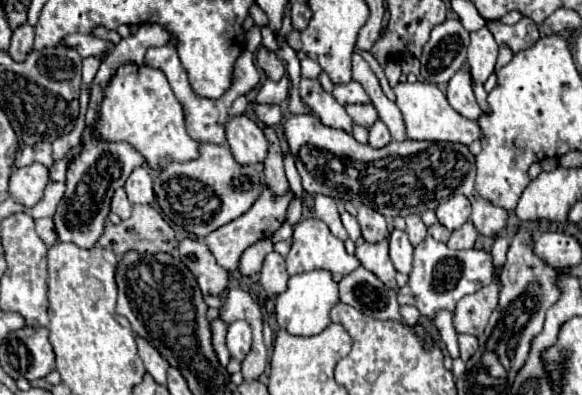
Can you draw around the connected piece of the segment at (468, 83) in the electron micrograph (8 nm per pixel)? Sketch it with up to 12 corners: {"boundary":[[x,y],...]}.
{"boundary":[[458,70],[446,90],[450,106],[476,120],[480,106],[474,98],[472,76]]}

